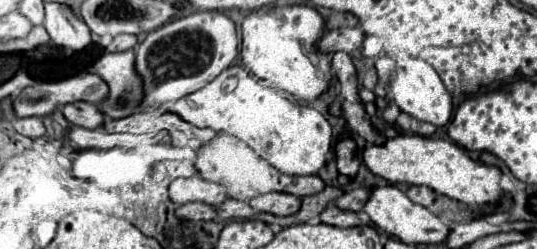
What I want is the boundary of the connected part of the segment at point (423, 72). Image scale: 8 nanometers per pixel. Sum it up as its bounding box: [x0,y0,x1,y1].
[390,61,454,127]

